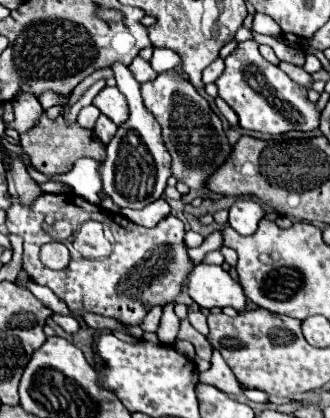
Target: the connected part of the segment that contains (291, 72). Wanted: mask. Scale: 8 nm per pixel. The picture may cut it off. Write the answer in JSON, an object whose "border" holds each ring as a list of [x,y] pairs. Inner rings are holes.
{"border":[[[280,62],[280,68],[296,82],[296,84],[300,84],[300,86],[306,86],[306,88],[310,88],[312,86],[312,76],[308,74],[308,72],[304,72],[302,68],[298,68],[298,66],[294,66],[294,64],[288,64],[288,62]]]}

